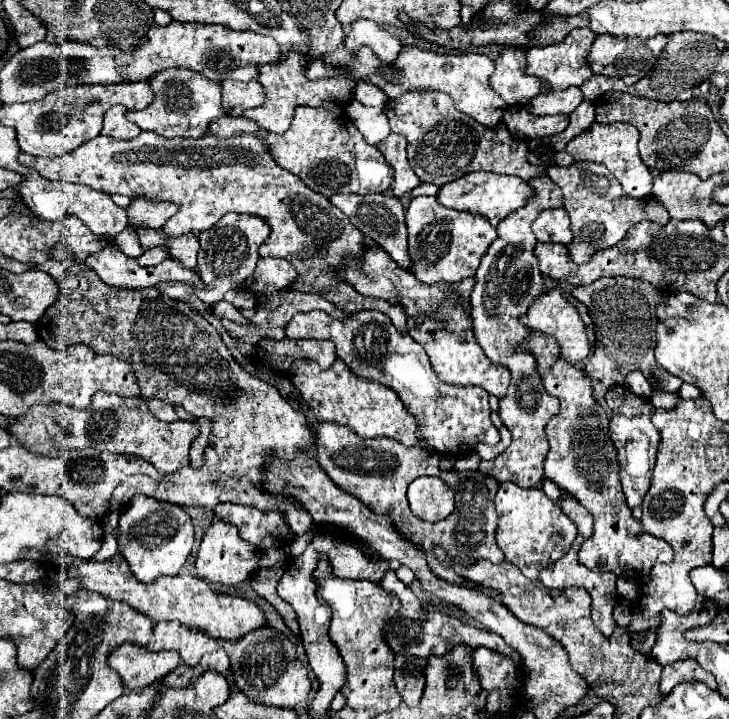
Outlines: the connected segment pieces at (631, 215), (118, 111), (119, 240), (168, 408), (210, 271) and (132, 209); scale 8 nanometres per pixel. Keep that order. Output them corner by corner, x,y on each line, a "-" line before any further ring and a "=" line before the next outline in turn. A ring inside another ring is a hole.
574,163
572,167
548,167
548,177
562,189
562,197
570,215
570,229
574,233
574,241
568,245
570,259
574,263
588,263
588,257
592,257
596,251
612,247
624,239
628,229
638,221
654,221
654,223
668,223
670,215
668,211
650,195
642,199
634,199
626,195
612,177
612,173
598,163
=
122,105
112,107
104,115
104,121
106,121
106,135
110,135
114,139
132,139
140,133
140,129
136,125
126,121
126,109
=
124,229
116,239
116,245
120,247
120,251
124,251
126,255
130,255
130,257
140,257
146,249
140,245
140,241
138,241
138,235
136,235
136,231
132,231
132,229
=
146,399
146,405
148,405
148,411
161,421
171,423
179,420
174,407
166,401
160,401
160,399
=
228,213
224,215
212,229
202,231
200,237
200,251
198,251
198,273
202,281
208,285
218,285
226,291
238,287
248,275
252,275
256,261
258,261
258,249
268,239
268,223
260,217
240,215
240,213
=
132,197
126,213
134,225
162,227
164,221
176,213
176,205
172,205
172,201
144,201
144,197

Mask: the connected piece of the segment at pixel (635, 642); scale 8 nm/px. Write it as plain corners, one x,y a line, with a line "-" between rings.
648,631
646,635
636,635
636,633
630,635
632,647
634,647
636,651
640,651
640,653
650,653
654,641
656,641
656,633
654,633
654,631

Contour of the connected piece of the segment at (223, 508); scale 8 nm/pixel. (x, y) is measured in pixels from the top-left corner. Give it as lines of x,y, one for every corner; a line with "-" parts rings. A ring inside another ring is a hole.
222,503
222,505
216,505
214,513
218,519
234,523
238,527
240,537
260,549
268,549
270,545
274,545
274,541
292,539
288,525
284,523
282,515
276,511
264,513
248,505

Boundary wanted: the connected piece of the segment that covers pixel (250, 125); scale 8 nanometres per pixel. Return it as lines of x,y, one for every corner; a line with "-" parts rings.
224,115
220,117
218,121
214,121
210,125
210,133
214,133
216,137
232,137
234,133
240,133
240,131
248,131
248,133
258,133
258,127
254,121
248,121
248,119
236,119
236,117
230,117
230,115

